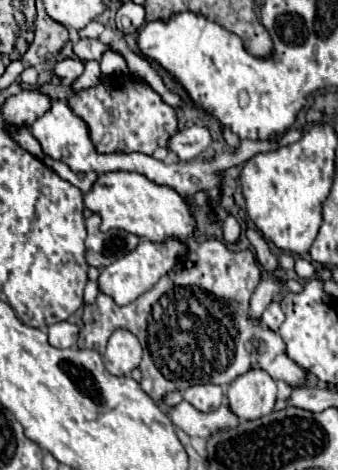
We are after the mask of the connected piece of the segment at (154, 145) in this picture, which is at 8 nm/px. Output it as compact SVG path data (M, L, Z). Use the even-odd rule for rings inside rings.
M132 77L104 79L100 85L82 89L68 99L70 109L84 119L90 139L98 153L144 153L152 155L158 147L166 147L170 137L178 133L176 111L166 105L160 95L148 85ZM108 135L108 143L104 137Z

